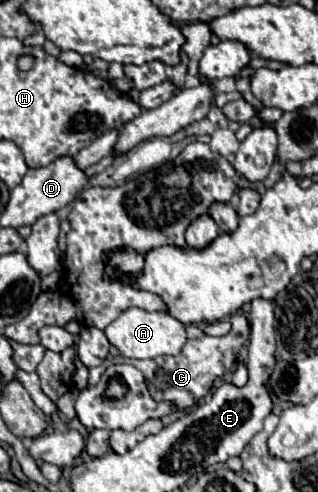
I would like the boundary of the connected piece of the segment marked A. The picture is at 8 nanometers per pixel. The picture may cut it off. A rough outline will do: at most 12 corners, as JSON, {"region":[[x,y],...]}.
{"region":[[123,311],[105,335],[123,355],[177,355],[185,325],[169,313]]}

